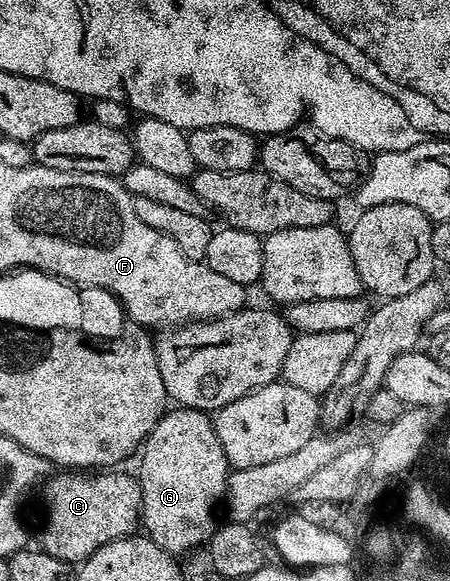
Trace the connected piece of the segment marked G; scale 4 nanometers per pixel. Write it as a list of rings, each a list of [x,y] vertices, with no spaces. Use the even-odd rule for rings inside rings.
[[[170,408],[152,428],[152,432],[140,447],[142,463],[136,469],[136,477],[142,489],[141,525],[157,546],[169,554],[183,556],[197,546],[205,547],[214,535],[214,509],[226,497],[226,482],[230,479],[231,465],[220,448],[220,440],[214,431],[211,415],[205,410]]]

